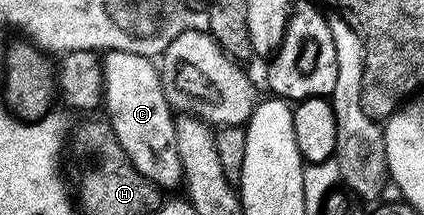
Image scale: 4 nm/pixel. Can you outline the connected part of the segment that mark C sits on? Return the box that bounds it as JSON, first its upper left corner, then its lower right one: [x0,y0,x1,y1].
[101,51,183,190]

